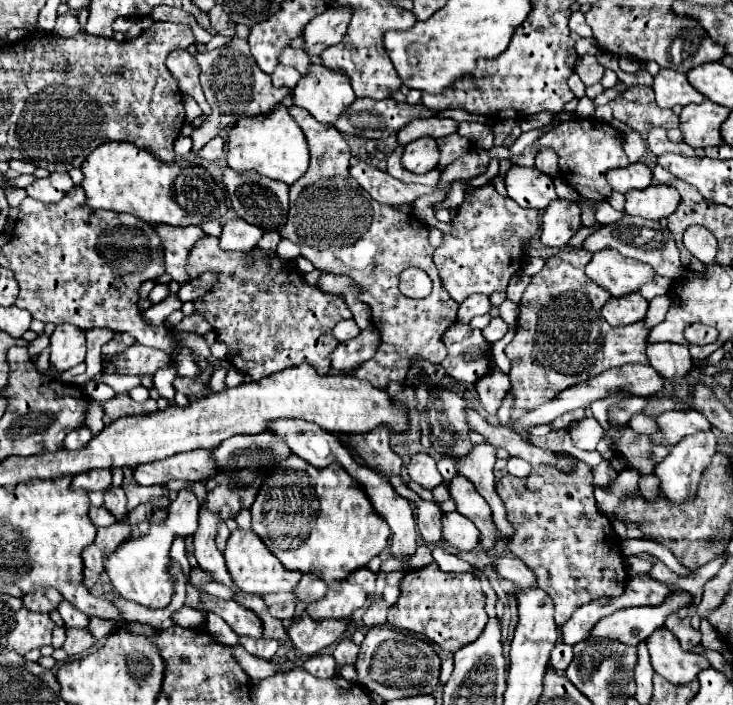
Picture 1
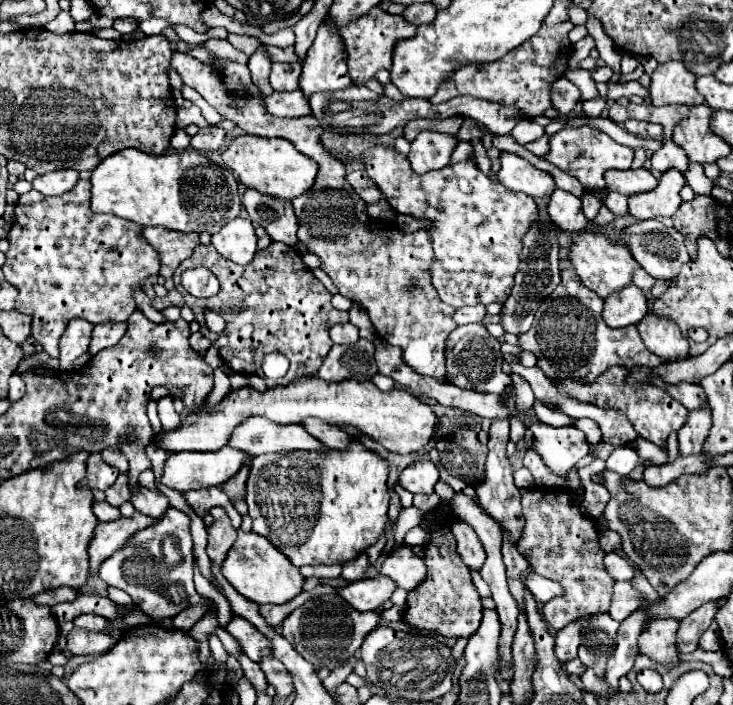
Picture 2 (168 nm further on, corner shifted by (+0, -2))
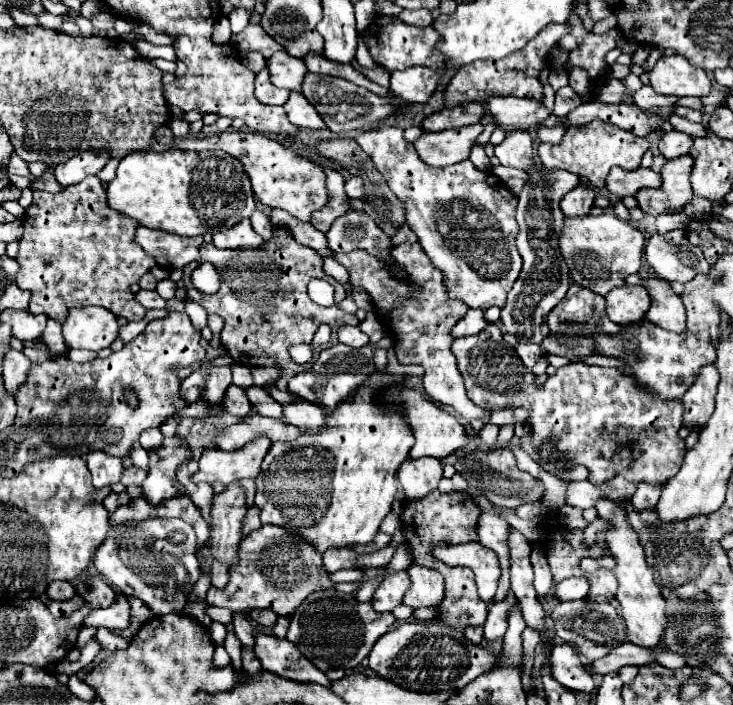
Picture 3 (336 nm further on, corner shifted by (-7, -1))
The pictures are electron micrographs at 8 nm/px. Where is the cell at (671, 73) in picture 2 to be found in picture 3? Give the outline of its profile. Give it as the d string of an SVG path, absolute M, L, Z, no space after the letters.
M672 54L662 56L654 68L648 72L650 84L660 94L674 94L674 96L708 96L710 92L710 78L704 70L694 68L684 56Z

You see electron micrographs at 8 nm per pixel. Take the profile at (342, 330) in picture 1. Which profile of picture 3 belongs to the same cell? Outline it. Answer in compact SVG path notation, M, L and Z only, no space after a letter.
M342 326L338 330L338 342L352 348L362 348L368 344L368 336L358 326Z

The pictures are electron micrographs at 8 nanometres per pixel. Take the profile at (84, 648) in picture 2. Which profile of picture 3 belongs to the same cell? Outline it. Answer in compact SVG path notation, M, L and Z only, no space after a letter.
M98 628L98 632L96 632L96 640L102 644L102 650L108 650L108 652L116 652L116 650L124 650L124 648L128 648L128 642L126 642L124 638L120 638L120 636L108 632L106 628L104 628L104 630Z

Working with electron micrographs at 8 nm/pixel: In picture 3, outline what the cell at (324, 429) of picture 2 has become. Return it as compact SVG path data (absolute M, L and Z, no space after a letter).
M292 394L292 402L282 408L284 420L300 428L302 432L316 432L320 430L320 426L324 426L324 412L320 410L320 406L312 406L310 402L296 394Z

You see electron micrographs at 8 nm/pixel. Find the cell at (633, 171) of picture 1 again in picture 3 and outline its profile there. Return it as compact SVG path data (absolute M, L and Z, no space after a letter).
M612 168L608 178L606 178L606 188L610 194L624 198L624 196L634 196L640 188L656 188L660 186L660 174L656 174L650 168L638 168L638 170L622 170L622 168Z

